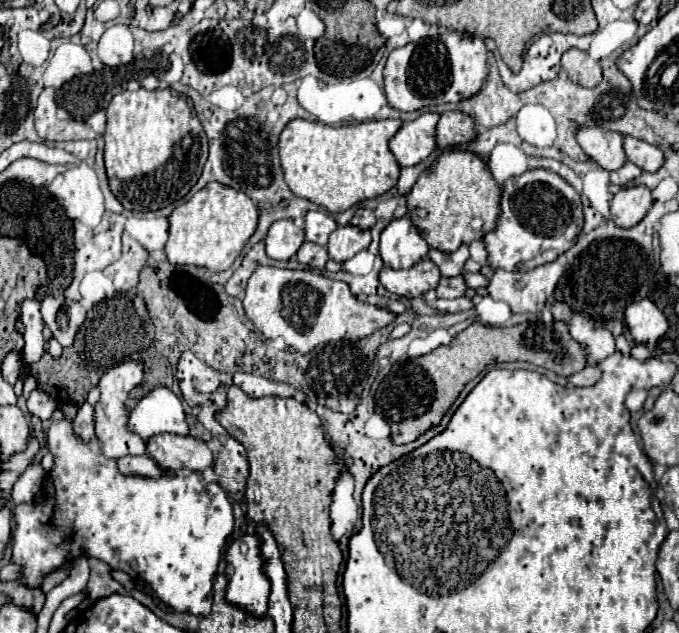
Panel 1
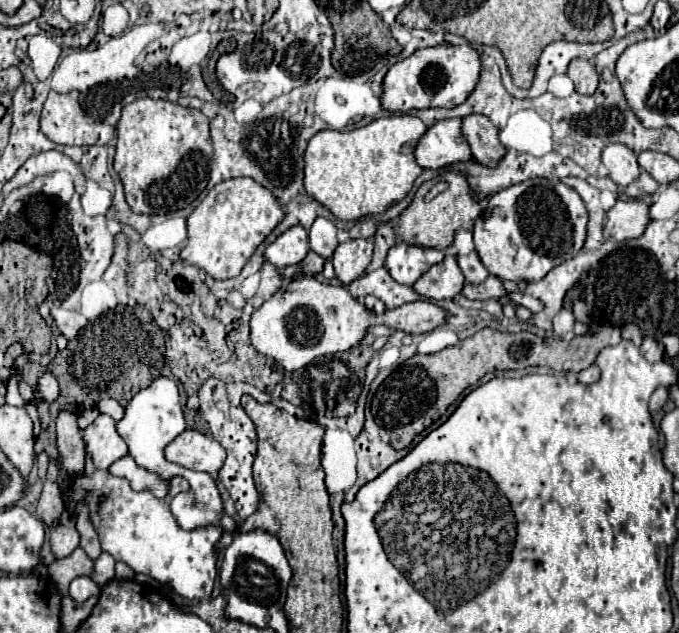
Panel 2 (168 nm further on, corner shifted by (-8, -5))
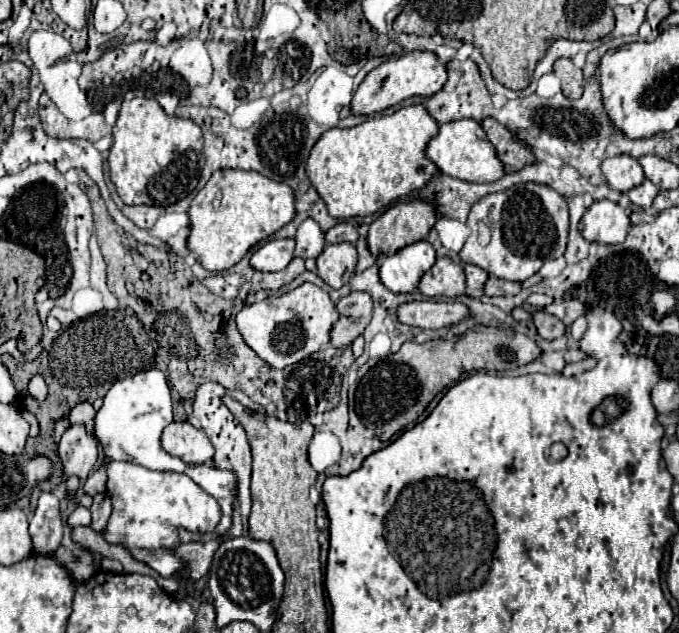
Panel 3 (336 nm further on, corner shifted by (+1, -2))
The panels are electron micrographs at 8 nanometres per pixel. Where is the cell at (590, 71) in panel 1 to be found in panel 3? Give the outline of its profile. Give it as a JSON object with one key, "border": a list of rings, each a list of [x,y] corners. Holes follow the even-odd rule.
{"border":[[[559,58],[555,62],[553,72],[561,80],[561,90],[567,98],[577,100],[583,94],[583,72],[569,60],[569,58]]]}

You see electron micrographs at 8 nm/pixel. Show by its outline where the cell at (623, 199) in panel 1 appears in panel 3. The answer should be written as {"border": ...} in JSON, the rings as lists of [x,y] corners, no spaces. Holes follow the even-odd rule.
{"border":[[[611,200],[593,202],[579,222],[579,232],[587,242],[621,244],[631,228],[629,214]]]}

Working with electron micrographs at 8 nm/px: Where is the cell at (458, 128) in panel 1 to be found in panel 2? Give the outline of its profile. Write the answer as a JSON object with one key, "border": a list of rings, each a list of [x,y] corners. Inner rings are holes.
{"border":[[[468,115],[462,119],[462,135],[478,163],[494,165],[502,159],[506,147],[498,141],[498,129],[486,115]]]}

